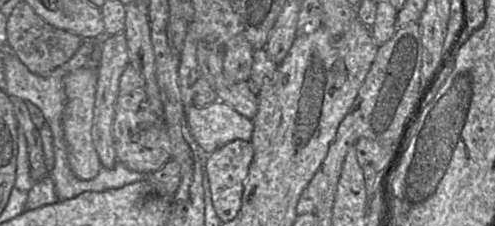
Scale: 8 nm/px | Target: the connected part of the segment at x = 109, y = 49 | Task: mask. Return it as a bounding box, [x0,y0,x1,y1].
[92,32,129,169]

